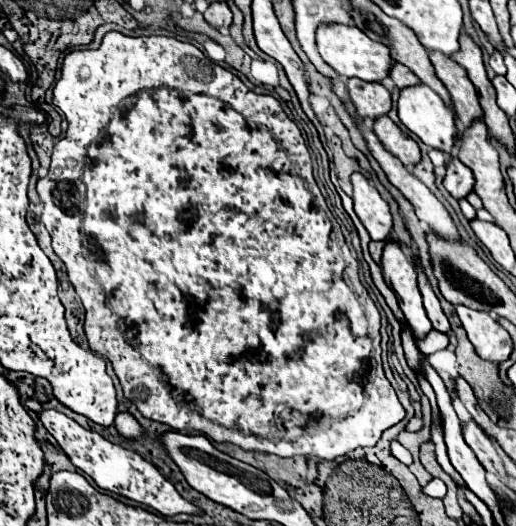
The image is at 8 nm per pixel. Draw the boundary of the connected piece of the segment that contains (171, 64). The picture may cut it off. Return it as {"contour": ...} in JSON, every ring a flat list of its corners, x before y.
{"contour":[[111,31,103,37,99,49,73,51,73,55,65,57,61,79,55,81,53,87,53,105,57,105,65,113,69,121,69,129,65,137,53,147,50,168,45,179,37,181,37,193,45,201,41,221,51,233,53,251,65,263,69,281,73,283,85,307,85,335,89,347,101,357,111,361,113,371,121,381,125,397,139,409,143,417,165,423,175,431,183,431,183,429,199,431,217,443,233,443,249,451,273,453,279,457,313,455,327,461,345,455,357,447,377,445,383,431,403,421,405,409,399,403,381,367,379,313,373,301,369,299,367,289,359,281,357,261,351,257,340,225,327,207,325,198,313,178,312,160,305,139,301,137,299,127,287,117,287,113,281,109,281,103,273,95,253,93,243,85,243,81,237,75,207,59,205,53,191,43,177,41,175,37,127,37,117,31]]}

